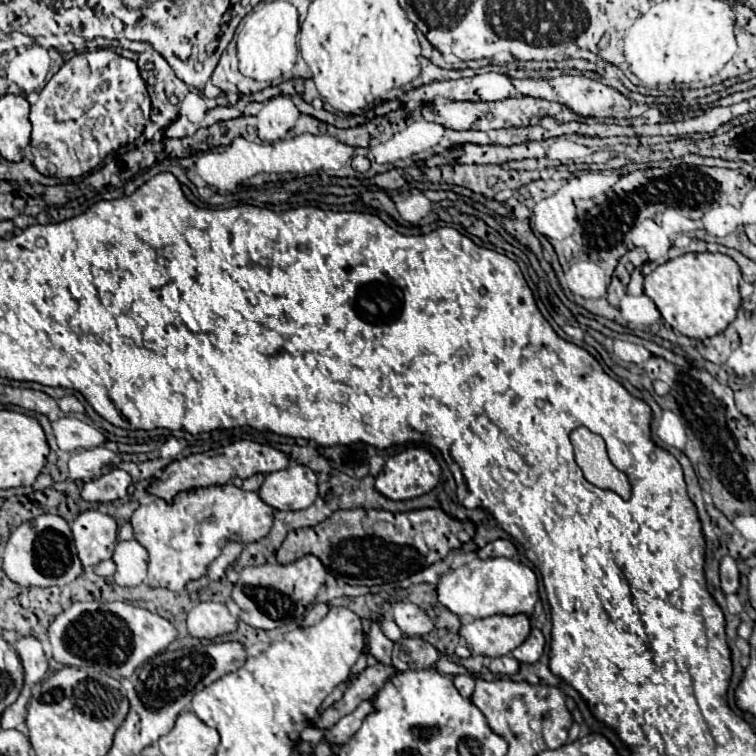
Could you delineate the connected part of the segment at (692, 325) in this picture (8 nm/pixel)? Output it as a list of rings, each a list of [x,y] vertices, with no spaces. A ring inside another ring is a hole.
[[[682,254],[658,266],[644,278],[644,292],[654,300],[662,318],[688,338],[710,338],[722,332],[734,318],[740,306],[738,282],[742,274],[738,264],[724,254]]]

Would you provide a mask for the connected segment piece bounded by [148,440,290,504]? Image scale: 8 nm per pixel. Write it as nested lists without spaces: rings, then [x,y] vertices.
[[[240,440],[240,442],[234,442],[234,444],[224,446],[224,448],[216,448],[216,450],[204,452],[204,454],[192,454],[192,456],[186,456],[182,460],[170,462],[162,470],[162,474],[156,480],[152,480],[152,484],[148,486],[148,492],[170,504],[178,492],[186,492],[186,490],[194,490],[194,488],[206,488],[206,486],[214,486],[214,484],[226,484],[236,476],[246,480],[258,472],[268,474],[268,472],[282,470],[288,464],[290,464],[290,458],[286,454],[282,454],[280,450],[274,450],[266,444],[258,444],[252,440]]]

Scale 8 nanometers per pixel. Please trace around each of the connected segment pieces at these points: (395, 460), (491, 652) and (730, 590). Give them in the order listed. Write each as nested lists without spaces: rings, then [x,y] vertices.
[[[418,446],[394,454],[376,476],[376,490],[390,500],[410,500],[430,492],[440,480],[434,456]]]
[[[490,616],[462,624],[458,634],[474,654],[498,658],[510,654],[530,634],[530,620],[518,616]]]
[[[724,556],[720,562],[720,582],[724,594],[736,594],[740,588],[740,572],[736,560],[730,556]]]

